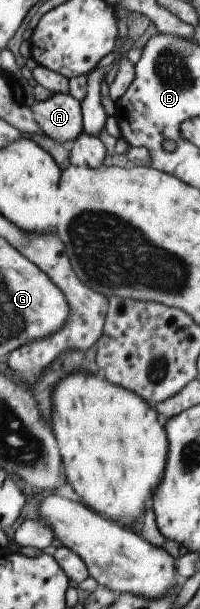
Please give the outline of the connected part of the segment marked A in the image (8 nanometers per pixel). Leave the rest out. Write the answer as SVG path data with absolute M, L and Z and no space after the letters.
M52 94L45 101L35 102L31 117L45 136L58 144L74 141L82 133L80 103L69 94Z

